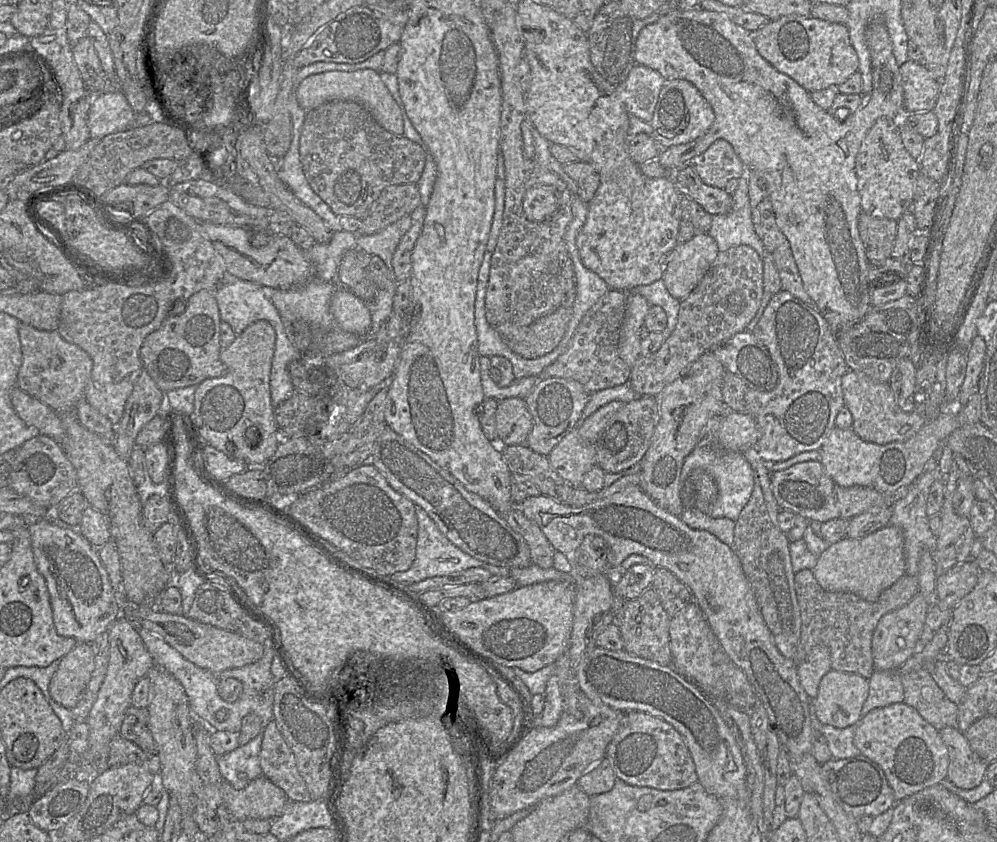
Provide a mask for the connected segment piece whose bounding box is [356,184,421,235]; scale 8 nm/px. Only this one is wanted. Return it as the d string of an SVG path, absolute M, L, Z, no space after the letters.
M401 184L386 187L375 200L367 216L361 219L358 229L361 235L373 235L385 229L390 224L398 221L403 216L411 213L421 204L421 197L417 184Z

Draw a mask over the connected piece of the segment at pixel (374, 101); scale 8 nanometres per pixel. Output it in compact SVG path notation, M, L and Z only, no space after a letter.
M375 70L330 71L310 75L300 83L296 95L298 104L305 112L310 112L334 100L359 102L383 129L397 136L403 135L404 126L401 109L381 80L380 73Z

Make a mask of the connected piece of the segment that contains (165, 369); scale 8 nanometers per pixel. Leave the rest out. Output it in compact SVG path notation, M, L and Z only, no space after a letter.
M201 290L187 299L185 311L177 316L169 315L160 328L150 333L140 348L139 357L143 370L164 393L178 388L197 386L206 379L221 377L227 368L220 361L220 313L213 291Z

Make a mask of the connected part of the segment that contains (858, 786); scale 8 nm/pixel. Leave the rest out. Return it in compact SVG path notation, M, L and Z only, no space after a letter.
M866 756L831 759L821 764L821 768L836 800L856 821L863 816L876 817L895 806L897 802L882 768Z

